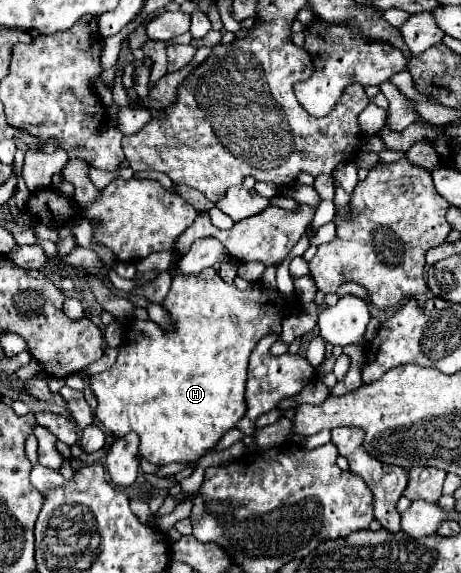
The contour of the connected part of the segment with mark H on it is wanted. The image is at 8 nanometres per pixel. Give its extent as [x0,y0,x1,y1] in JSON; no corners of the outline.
[92,269,290,467]

